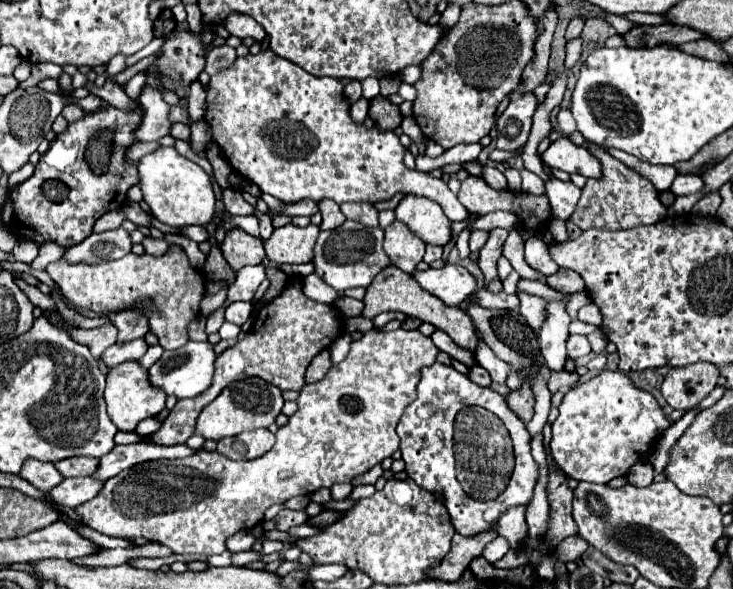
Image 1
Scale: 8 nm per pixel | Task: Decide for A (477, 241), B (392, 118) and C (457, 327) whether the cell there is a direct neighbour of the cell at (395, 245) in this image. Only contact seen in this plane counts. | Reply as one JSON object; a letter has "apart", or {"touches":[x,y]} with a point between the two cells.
{"A":"apart","B":"apart","C":{"touches":[402,270]}}

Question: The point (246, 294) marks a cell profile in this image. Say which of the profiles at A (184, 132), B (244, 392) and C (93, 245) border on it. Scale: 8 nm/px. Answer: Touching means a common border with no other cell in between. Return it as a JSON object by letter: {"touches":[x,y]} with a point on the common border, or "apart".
{"A":"apart","B":"apart","C":"apart"}

